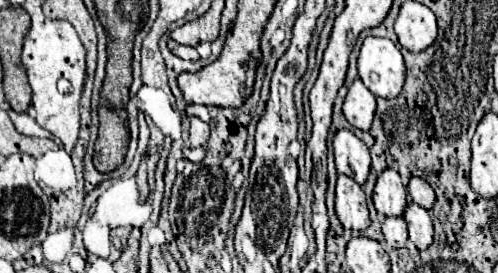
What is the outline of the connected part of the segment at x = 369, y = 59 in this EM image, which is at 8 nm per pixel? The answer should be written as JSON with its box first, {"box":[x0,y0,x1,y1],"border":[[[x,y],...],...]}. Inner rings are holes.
{"box":[359,38,405,98],"border":[[[365,38],[359,54],[359,78],[375,94],[395,98],[403,90],[405,62],[397,44],[389,38]]]}

